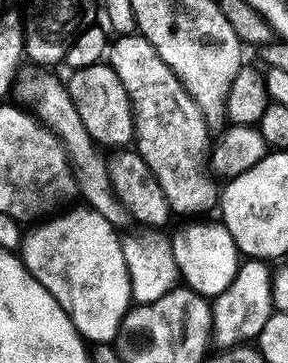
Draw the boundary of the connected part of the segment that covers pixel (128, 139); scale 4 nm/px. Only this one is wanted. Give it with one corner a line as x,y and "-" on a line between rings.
99,62
73,69
69,75
70,80
65,81
65,86
76,106
76,114
80,114
80,122
84,122
84,130
88,130
95,144
106,150
122,150
133,145
136,140
134,107
130,104
124,82
116,78
116,70
112,70
109,63

